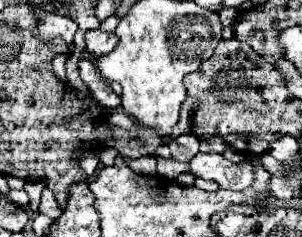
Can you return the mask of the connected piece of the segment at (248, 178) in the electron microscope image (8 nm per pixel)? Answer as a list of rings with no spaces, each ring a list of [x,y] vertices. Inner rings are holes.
[[[197,153],[189,161],[189,171],[195,177],[213,179],[219,183],[219,187],[231,191],[245,191],[245,187],[253,183],[253,163],[249,159],[231,163],[217,153]]]

